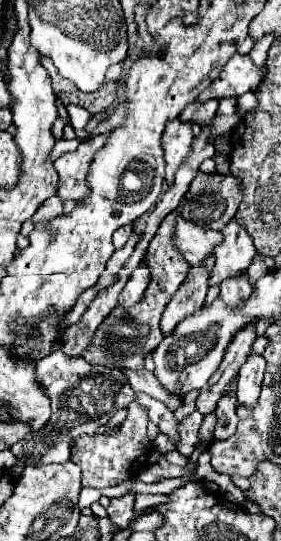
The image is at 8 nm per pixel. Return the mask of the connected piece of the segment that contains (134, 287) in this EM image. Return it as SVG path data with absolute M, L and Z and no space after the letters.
M141 262L139 268L131 274L131 278L129 278L129 282L125 284L125 288L121 290L121 294L119 294L119 304L121 304L121 306L133 306L135 302L139 302L139 298L143 296L143 290L145 290L145 286L147 286L149 280L151 280L151 278L149 278L149 270L147 270L147 266Z

